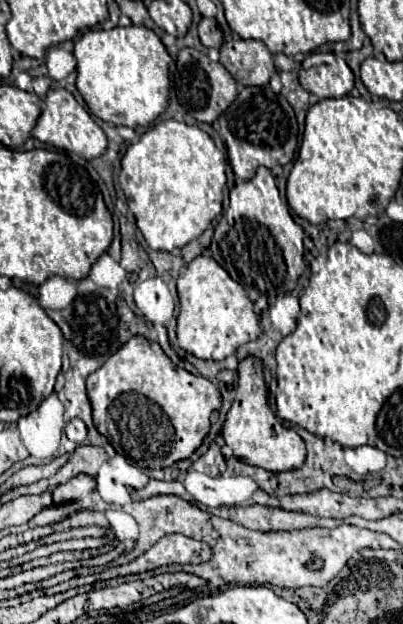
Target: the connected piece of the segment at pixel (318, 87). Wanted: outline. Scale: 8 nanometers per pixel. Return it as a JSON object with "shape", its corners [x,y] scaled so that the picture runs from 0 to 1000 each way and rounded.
{"shape":[[[777,83],[747,103],[742,131],[787,157],[846,157],[876,144],[876,115],[826,83]]]}

